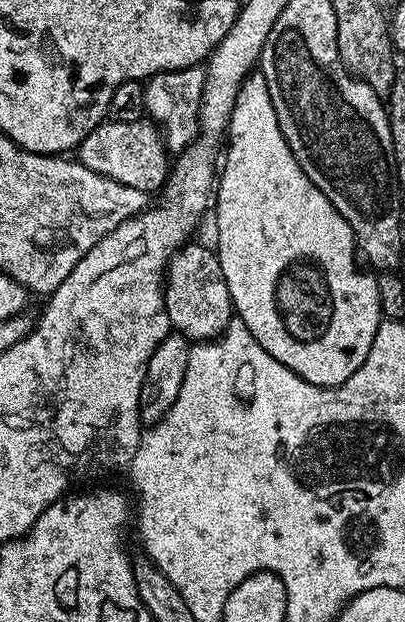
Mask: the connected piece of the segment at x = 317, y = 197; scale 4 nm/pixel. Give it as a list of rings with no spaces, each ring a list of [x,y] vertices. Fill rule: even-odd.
[[[260,72],[249,74],[248,79],[245,80],[238,92],[234,112],[228,121],[226,146],[227,142],[228,155],[225,158],[223,155],[222,169],[218,174],[218,185],[214,190],[214,210],[216,206],[214,249],[217,260],[222,264],[222,276],[226,288],[230,288],[235,317],[244,321],[250,336],[254,336],[254,340],[258,340],[258,344],[262,344],[262,348],[266,348],[266,352],[270,352],[270,356],[274,356],[274,360],[278,360],[278,364],[290,368],[290,372],[294,372],[302,380],[306,380],[312,386],[341,386],[346,380],[350,380],[350,376],[354,376],[354,372],[358,372],[358,368],[362,368],[382,321],[377,275],[375,273],[363,274],[356,267],[358,247],[350,224],[342,218],[338,208],[334,208],[328,197],[314,186],[310,178],[299,167],[298,160],[295,159],[294,153],[290,150],[290,146],[282,134],[282,128],[279,127],[277,113],[274,112],[274,103],[270,98],[269,89],[266,88],[266,76]]]

